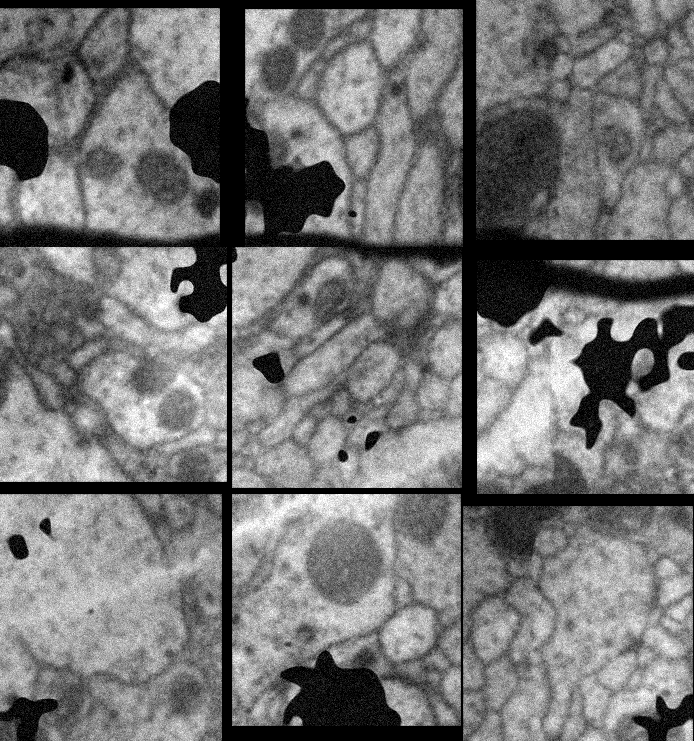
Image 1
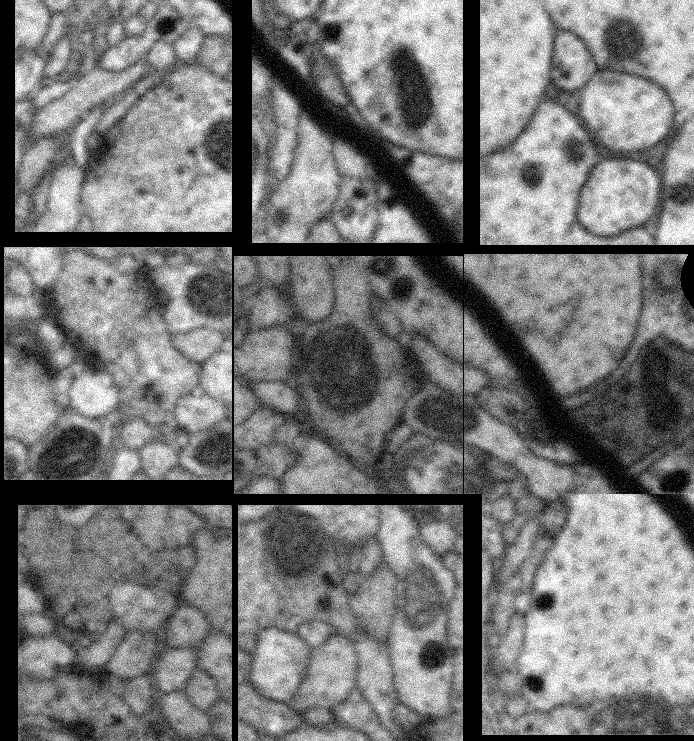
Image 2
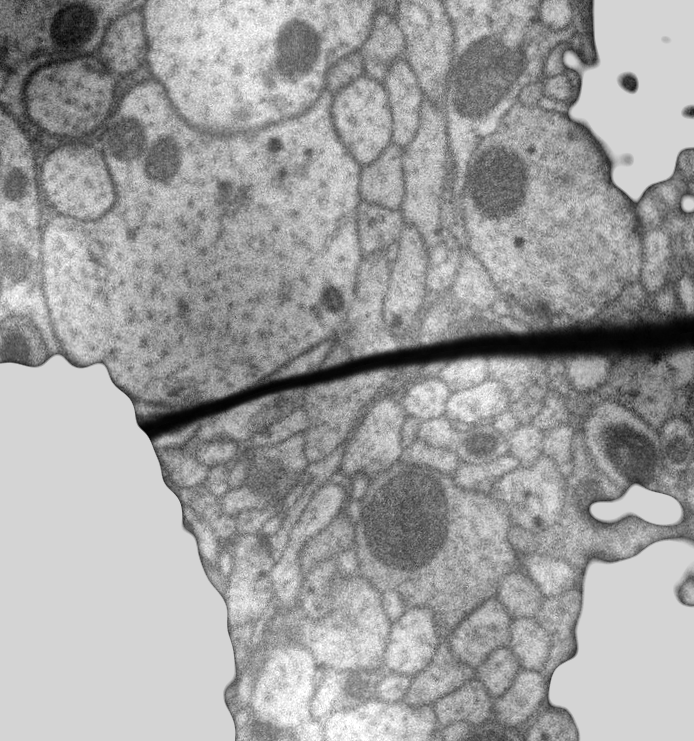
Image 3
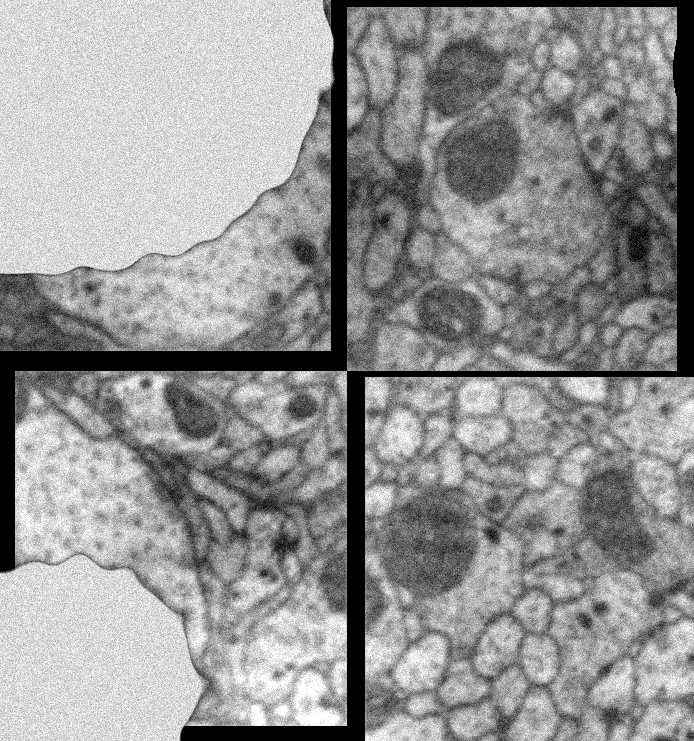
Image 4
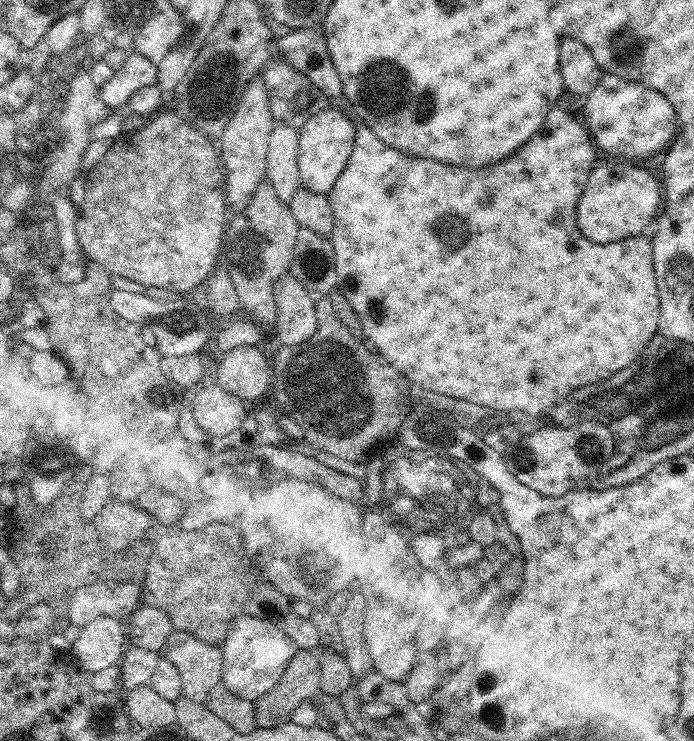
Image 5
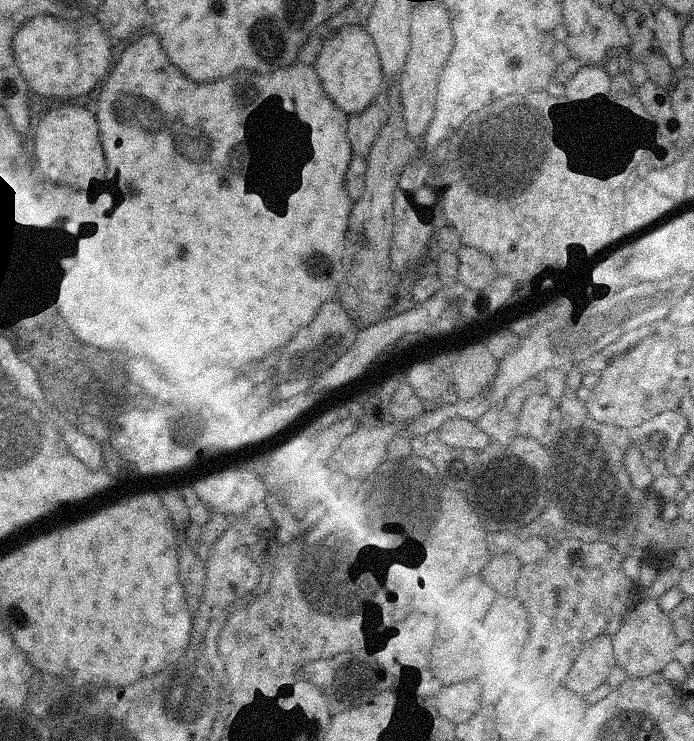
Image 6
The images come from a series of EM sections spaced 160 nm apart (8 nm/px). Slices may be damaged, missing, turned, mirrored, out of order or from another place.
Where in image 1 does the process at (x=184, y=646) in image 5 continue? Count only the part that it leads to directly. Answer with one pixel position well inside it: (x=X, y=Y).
(x=495, y=624)

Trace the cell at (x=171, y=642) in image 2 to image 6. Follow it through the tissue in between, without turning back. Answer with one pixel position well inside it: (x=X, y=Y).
(x=501, y=572)

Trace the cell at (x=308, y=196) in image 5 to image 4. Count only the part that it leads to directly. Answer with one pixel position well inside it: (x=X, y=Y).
(x=359, y=156)

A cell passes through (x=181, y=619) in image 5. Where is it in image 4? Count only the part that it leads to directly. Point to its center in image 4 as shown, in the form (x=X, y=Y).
(x=455, y=568)

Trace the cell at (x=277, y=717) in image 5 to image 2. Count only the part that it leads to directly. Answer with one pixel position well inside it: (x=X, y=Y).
(x=331, y=675)

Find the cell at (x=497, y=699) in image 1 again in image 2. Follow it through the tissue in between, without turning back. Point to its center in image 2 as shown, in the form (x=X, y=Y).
(x=201, y=688)

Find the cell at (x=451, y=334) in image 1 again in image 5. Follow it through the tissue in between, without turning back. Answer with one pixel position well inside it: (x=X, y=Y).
(x=215, y=412)

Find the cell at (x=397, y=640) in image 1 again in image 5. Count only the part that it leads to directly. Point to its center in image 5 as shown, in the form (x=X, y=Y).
(x=254, y=653)

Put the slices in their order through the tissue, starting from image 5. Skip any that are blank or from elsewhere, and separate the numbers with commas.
5, 2, 3, 4, 6, 1

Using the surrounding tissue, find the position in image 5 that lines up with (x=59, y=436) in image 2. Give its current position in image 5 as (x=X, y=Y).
(x=42, y=449)

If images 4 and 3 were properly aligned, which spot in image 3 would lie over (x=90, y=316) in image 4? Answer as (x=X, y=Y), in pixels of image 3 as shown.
(x=111, y=358)

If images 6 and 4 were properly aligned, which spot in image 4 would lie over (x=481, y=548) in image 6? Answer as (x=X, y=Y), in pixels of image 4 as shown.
(x=513, y=576)

